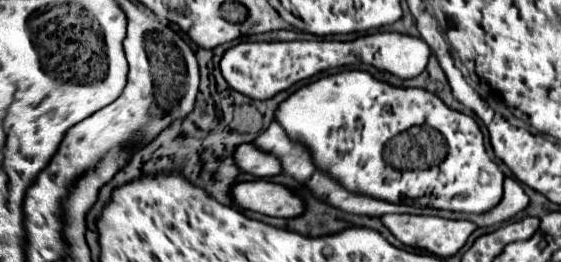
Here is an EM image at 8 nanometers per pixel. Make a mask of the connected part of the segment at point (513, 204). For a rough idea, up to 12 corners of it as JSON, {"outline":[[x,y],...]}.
{"outline":[[513,177],[503,185],[503,199],[467,219],[479,227],[503,223],[529,205],[524,186]]}

